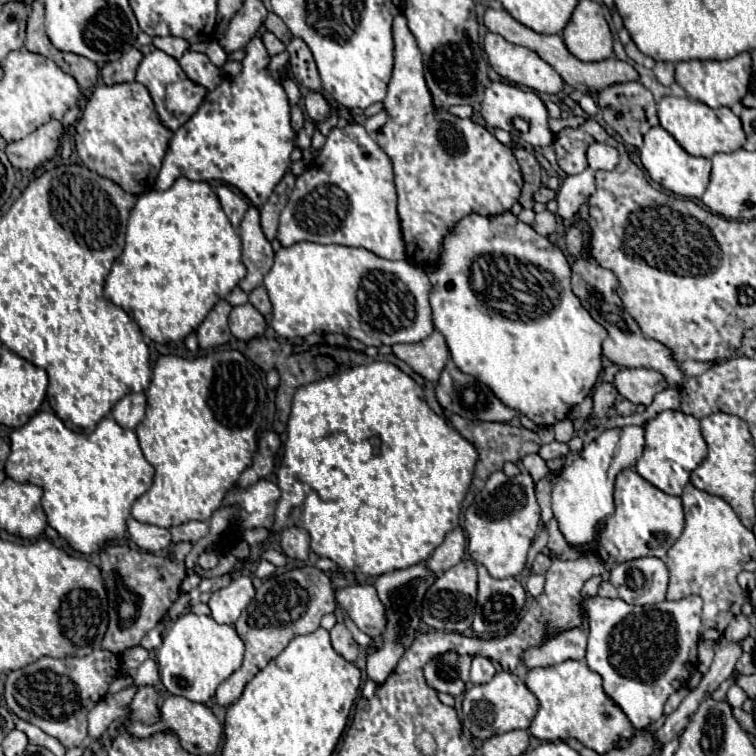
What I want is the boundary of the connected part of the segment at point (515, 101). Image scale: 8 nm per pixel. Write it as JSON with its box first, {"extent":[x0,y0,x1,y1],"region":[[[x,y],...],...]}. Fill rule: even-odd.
{"extent":[482,81,554,147],"region":[[[502,81],[492,83],[490,89],[486,89],[486,95],[482,101],[482,117],[488,127],[504,129],[534,147],[552,145],[552,141],[554,141],[554,133],[548,127],[548,109],[546,109],[544,101],[530,89],[526,91],[526,89],[520,89],[516,85],[502,83]]]}

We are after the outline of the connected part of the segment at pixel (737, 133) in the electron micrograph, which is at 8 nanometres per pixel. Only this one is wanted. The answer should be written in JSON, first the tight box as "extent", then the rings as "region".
{"extent":[658,97,746,157],"region":[[[664,97],[658,103],[658,117],[660,125],[670,131],[670,135],[674,135],[674,139],[678,139],[678,143],[690,151],[690,155],[712,157],[714,153],[730,153],[740,149],[746,141],[740,119],[728,107],[710,109],[708,105],[686,97]]]}

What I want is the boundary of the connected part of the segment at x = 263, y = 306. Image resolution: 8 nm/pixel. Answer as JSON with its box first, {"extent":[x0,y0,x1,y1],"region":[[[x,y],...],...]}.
{"extent":[250,287,272,315],"region":[[[258,287],[250,293],[250,303],[262,313],[262,315],[270,315],[272,313],[272,305],[270,305],[270,299],[268,299],[268,293],[264,287]]]}

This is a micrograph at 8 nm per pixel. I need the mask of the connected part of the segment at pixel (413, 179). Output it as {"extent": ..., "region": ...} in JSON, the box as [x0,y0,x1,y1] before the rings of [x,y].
{"extent":[376,15,522,269],"region":[[[398,15],[394,19],[394,73],[382,105],[388,113],[388,121],[376,131],[376,141],[380,149],[392,159],[398,191],[398,219],[406,243],[406,257],[412,265],[428,269],[440,265],[442,241],[450,231],[454,231],[460,219],[472,213],[492,217],[512,209],[522,191],[520,165],[512,149],[502,145],[484,125],[474,123],[472,119],[454,117],[446,109],[434,105],[432,93],[424,81],[422,53],[416,45],[414,35],[410,35],[410,29],[406,27],[404,15]]]}

